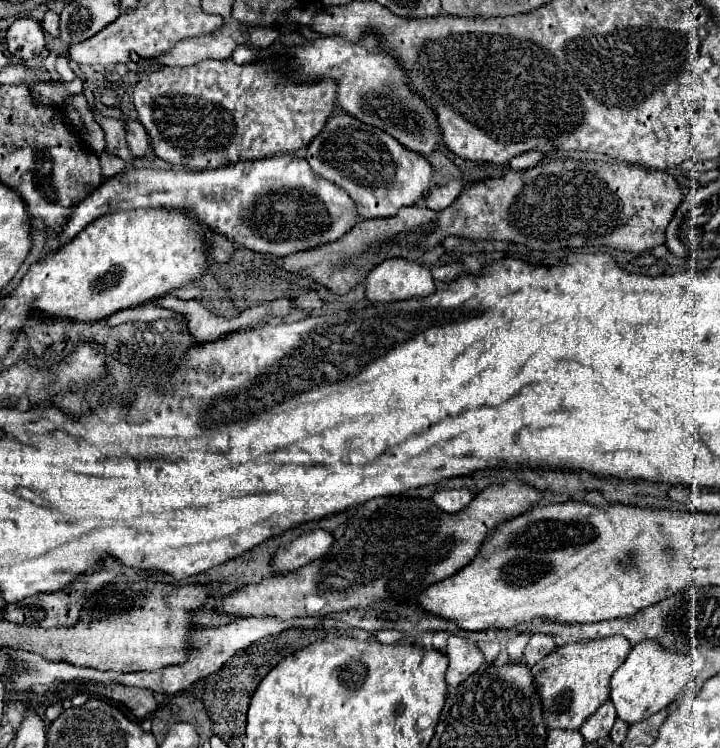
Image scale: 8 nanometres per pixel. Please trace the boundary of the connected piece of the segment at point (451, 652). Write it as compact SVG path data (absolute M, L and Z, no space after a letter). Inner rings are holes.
M452 635L448 639L448 671L446 671L446 683L448 687L458 687L462 681L466 681L466 677L470 677L472 673L478 671L478 667L484 663L484 657L480 653L480 649L470 643L464 637Z

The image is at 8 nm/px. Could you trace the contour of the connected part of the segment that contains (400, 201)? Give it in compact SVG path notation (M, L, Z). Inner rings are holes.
M346 113L332 115L324 129L308 143L306 161L310 167L344 189L356 203L358 217L394 217L398 209L416 205L432 187L432 165L420 153L400 145L394 137L356 121Z

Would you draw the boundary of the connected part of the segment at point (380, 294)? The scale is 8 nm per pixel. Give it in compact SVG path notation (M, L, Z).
M390 259L368 273L366 299L372 303L390 303L410 297L426 297L434 293L430 271L406 259Z

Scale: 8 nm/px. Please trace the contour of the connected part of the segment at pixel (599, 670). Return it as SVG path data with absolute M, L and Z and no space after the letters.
M622 635L570 643L554 649L540 663L532 667L534 685L542 697L542 719L548 729L578 731L582 723L610 697L610 677L626 661L630 643Z

